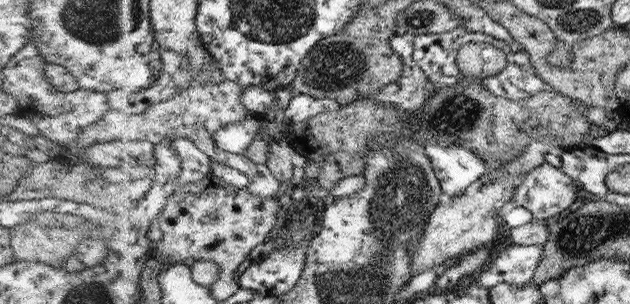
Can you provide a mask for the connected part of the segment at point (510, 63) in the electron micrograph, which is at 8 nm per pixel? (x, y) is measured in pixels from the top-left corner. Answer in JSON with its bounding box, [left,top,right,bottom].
[482,45,549,101]

